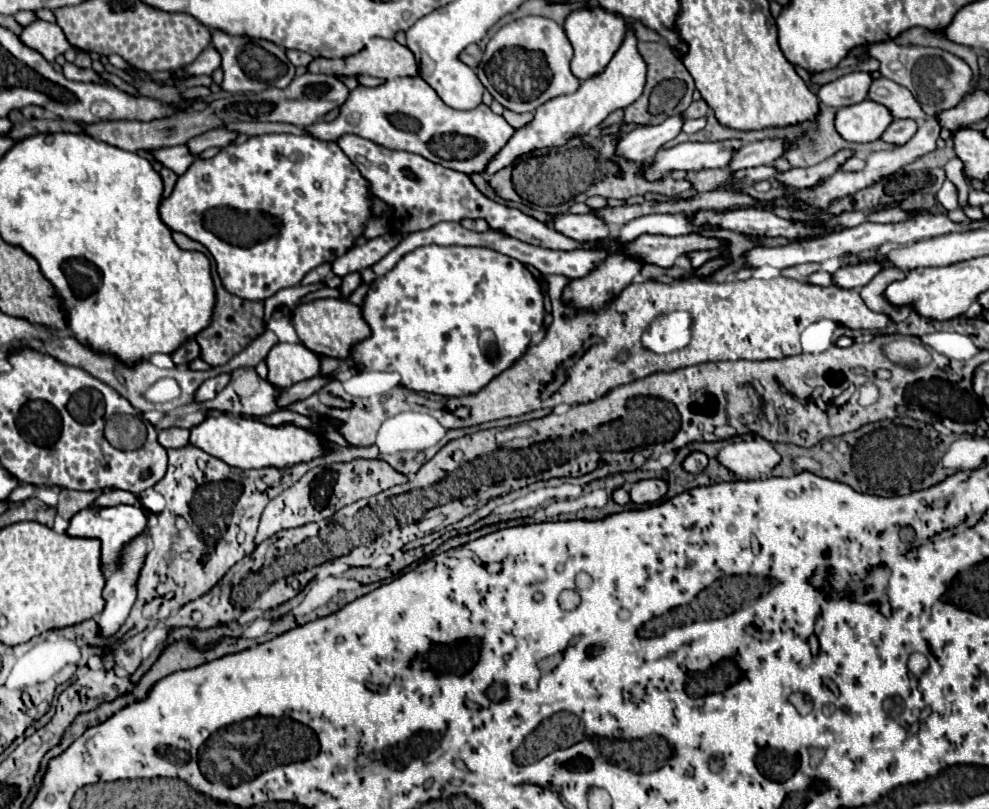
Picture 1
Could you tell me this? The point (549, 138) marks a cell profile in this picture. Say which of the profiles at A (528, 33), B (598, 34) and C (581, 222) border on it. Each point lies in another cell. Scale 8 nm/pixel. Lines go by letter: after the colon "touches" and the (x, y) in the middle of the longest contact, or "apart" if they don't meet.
A: touches (557, 96)
B: touches (611, 57)
C: apart

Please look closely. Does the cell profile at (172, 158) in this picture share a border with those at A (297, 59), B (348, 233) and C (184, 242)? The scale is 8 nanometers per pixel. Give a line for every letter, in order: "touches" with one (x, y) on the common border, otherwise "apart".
A: apart
B: touches (188, 167)
C: apart

